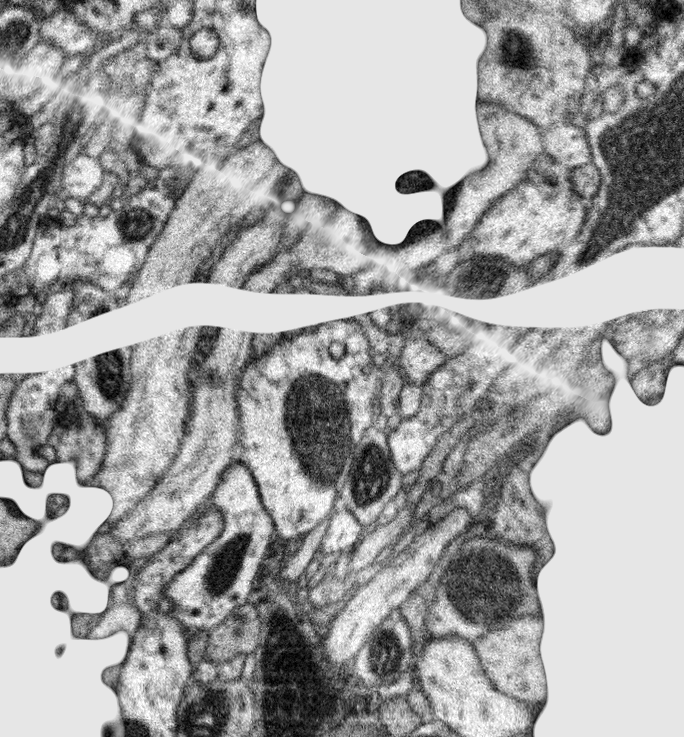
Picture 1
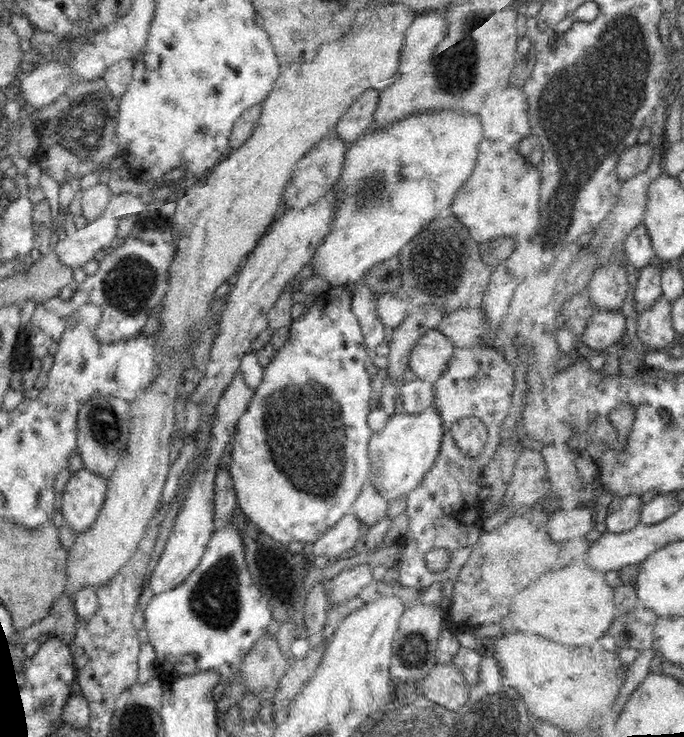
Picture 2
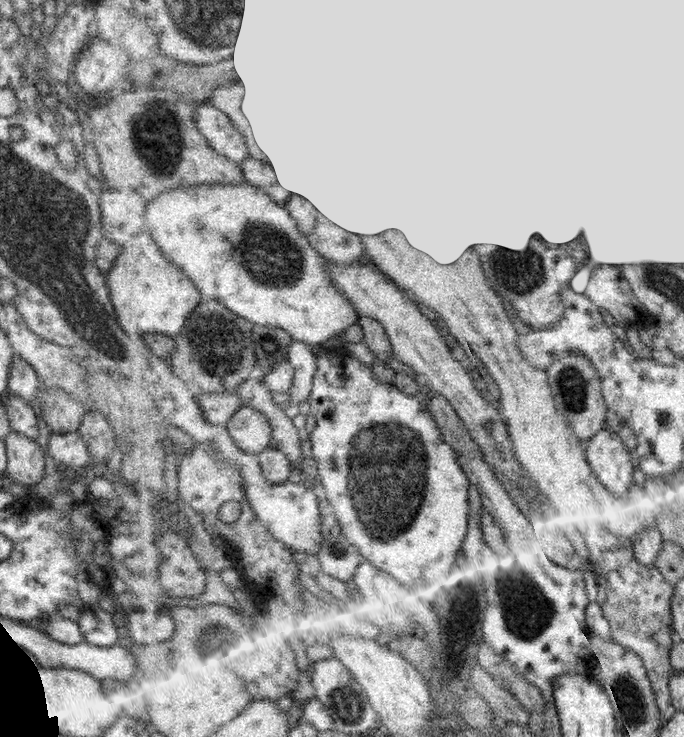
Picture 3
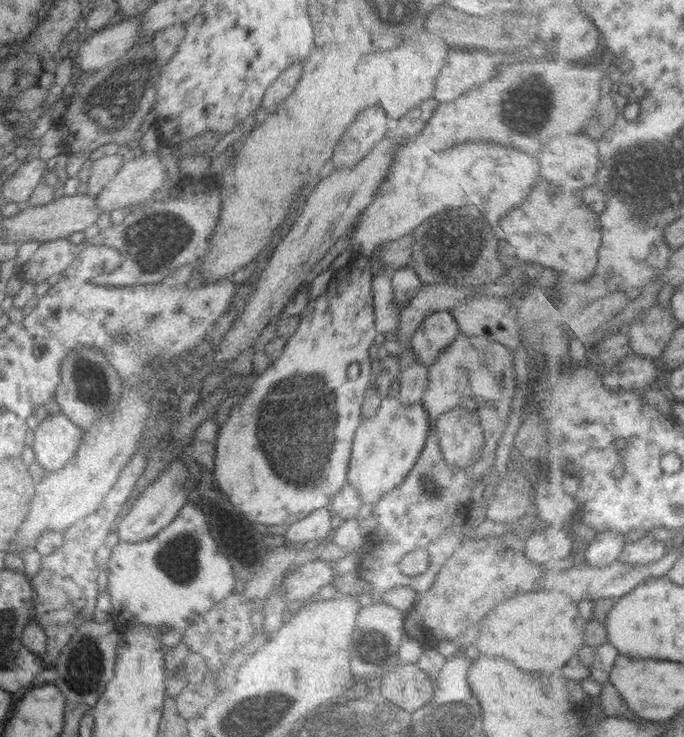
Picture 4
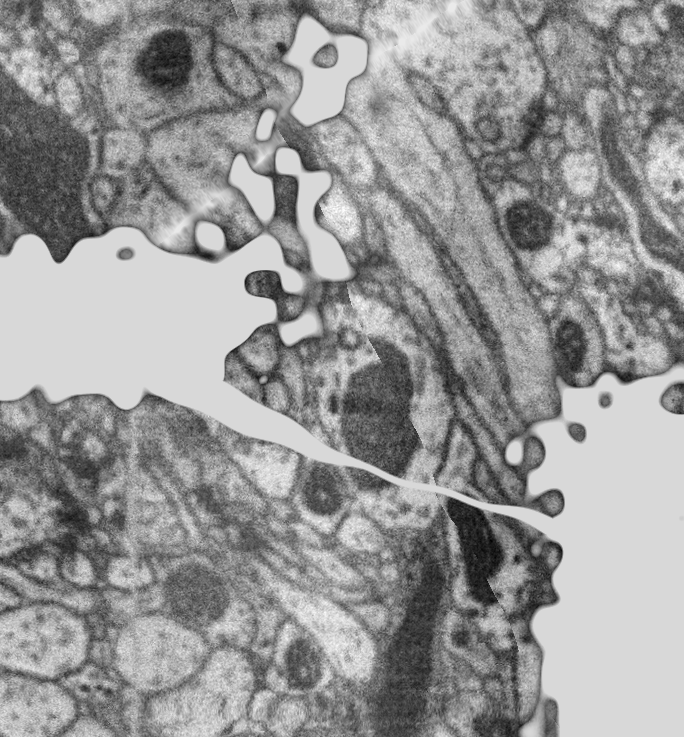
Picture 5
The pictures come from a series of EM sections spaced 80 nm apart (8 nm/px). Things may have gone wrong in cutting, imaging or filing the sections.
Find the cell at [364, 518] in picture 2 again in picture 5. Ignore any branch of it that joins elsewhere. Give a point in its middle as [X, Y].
[320, 498]

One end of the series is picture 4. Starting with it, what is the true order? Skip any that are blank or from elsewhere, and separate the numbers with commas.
4, 2, 3, 5, 1

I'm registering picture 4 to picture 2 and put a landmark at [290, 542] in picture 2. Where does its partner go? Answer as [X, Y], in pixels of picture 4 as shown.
[264, 523]

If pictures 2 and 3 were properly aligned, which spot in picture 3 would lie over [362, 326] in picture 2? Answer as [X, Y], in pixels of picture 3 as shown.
[310, 386]

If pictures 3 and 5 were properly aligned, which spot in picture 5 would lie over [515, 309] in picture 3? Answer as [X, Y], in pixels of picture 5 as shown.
[521, 268]

